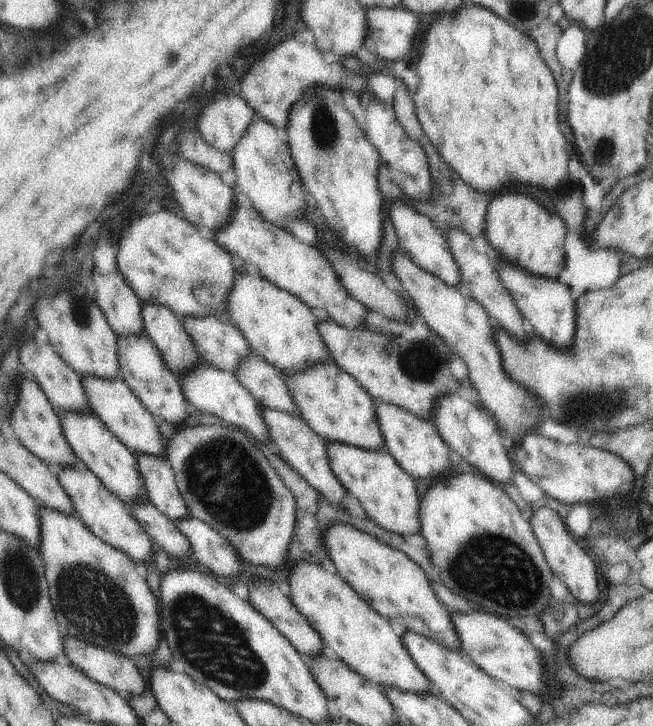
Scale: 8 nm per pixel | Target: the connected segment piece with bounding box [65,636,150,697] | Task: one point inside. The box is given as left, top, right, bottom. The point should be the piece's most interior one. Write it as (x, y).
(119, 673)

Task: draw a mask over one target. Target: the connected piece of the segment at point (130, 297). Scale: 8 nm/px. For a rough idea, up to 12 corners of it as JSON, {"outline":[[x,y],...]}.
{"outline":[[96,269],[97,305],[116,337],[145,334],[144,304],[118,271]]}

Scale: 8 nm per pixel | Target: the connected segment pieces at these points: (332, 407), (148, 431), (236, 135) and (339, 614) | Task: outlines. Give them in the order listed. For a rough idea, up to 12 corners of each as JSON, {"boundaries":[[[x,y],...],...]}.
{"boundaries":[[[332,360],[284,375],[328,443],[386,450],[377,404]],[[82,377],[92,412],[132,453],[166,458],[158,419],[121,379]],[[218,94],[198,118],[202,138],[232,153],[258,117]],[[303,561],[291,601],[329,654],[378,687],[440,696],[397,628]]]}

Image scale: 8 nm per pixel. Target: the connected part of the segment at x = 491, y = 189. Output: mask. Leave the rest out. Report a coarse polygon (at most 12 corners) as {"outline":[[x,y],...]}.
{"outline":[[471,1],[431,16],[412,96],[480,193],[564,192],[537,43]]}

